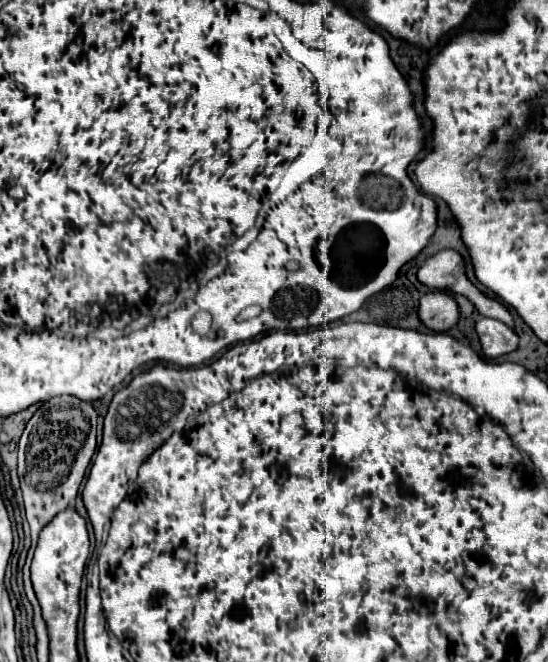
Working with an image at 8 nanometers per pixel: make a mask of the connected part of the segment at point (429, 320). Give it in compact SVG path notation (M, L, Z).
M430 292L420 298L418 316L430 330L446 332L458 322L460 312L458 312L458 304L450 294Z

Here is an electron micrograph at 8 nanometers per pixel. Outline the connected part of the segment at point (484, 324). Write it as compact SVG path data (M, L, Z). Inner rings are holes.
M480 318L476 322L476 332L482 344L482 352L488 358L504 356L518 346L518 334L500 320L494 318Z

